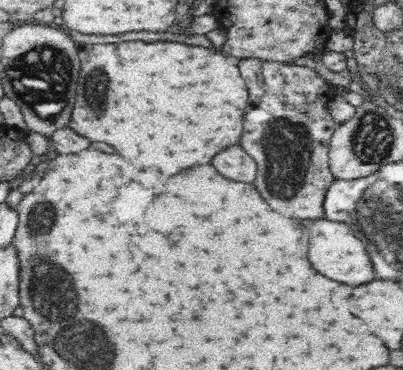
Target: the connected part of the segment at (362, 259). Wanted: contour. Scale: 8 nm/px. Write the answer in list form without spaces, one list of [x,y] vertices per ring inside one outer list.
[[[317,220],[309,226],[309,260],[317,270],[321,270],[321,274],[327,274],[327,278],[343,284],[359,286],[375,280],[373,266],[363,248],[363,242],[343,222]]]

